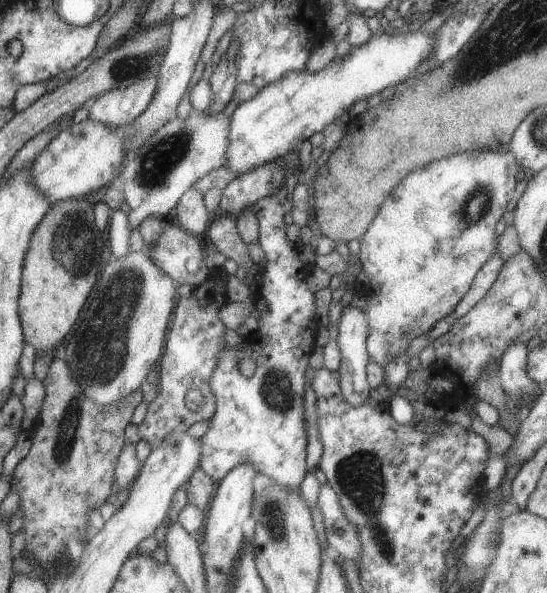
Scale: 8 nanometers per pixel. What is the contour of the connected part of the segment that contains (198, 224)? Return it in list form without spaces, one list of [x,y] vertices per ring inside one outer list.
[[[192,186],[181,194],[172,214],[180,228],[198,238],[202,237],[211,219],[211,214],[205,209],[203,203],[203,193],[193,189]]]

